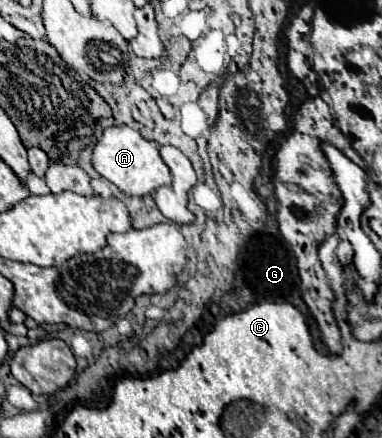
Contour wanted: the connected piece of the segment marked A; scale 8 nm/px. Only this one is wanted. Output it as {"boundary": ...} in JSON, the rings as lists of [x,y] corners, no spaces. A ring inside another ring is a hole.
{"boundary":[[[128,125],[108,127],[104,131],[102,139],[94,145],[92,163],[94,163],[94,169],[102,177],[112,181],[120,191],[134,195],[134,197],[144,197],[148,193],[154,193],[158,187],[172,183],[172,173],[160,157],[158,143],[144,139],[136,129]]]}

